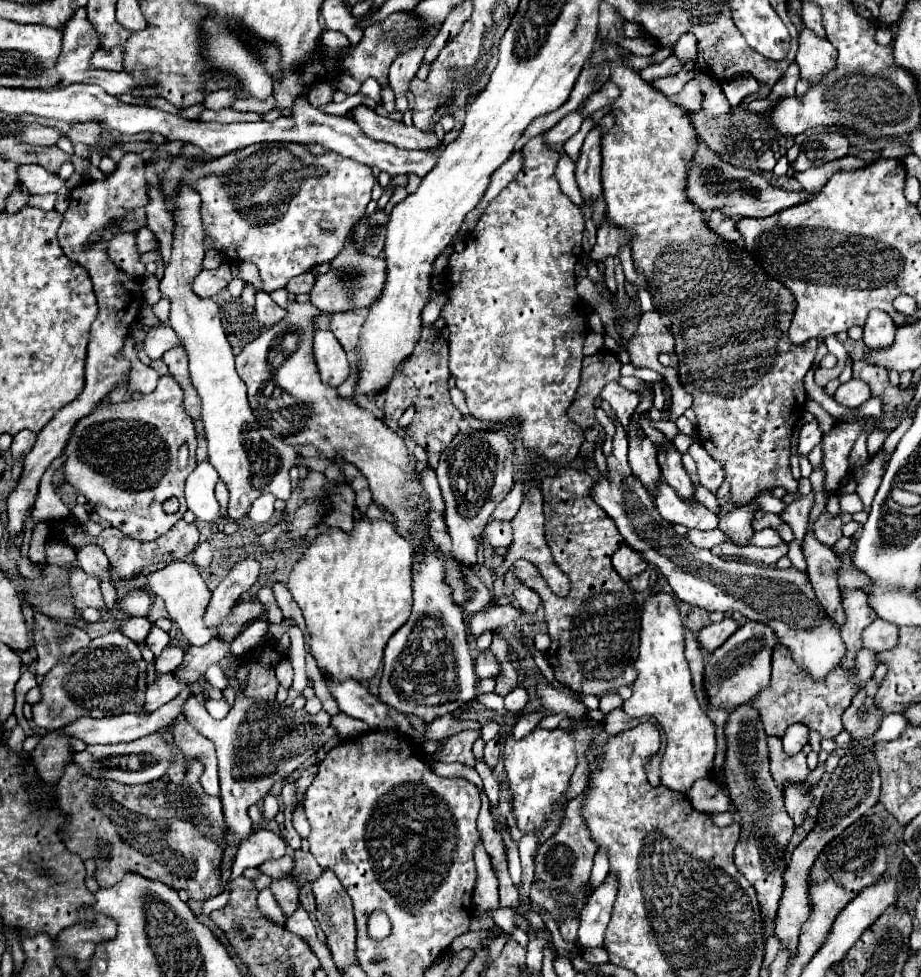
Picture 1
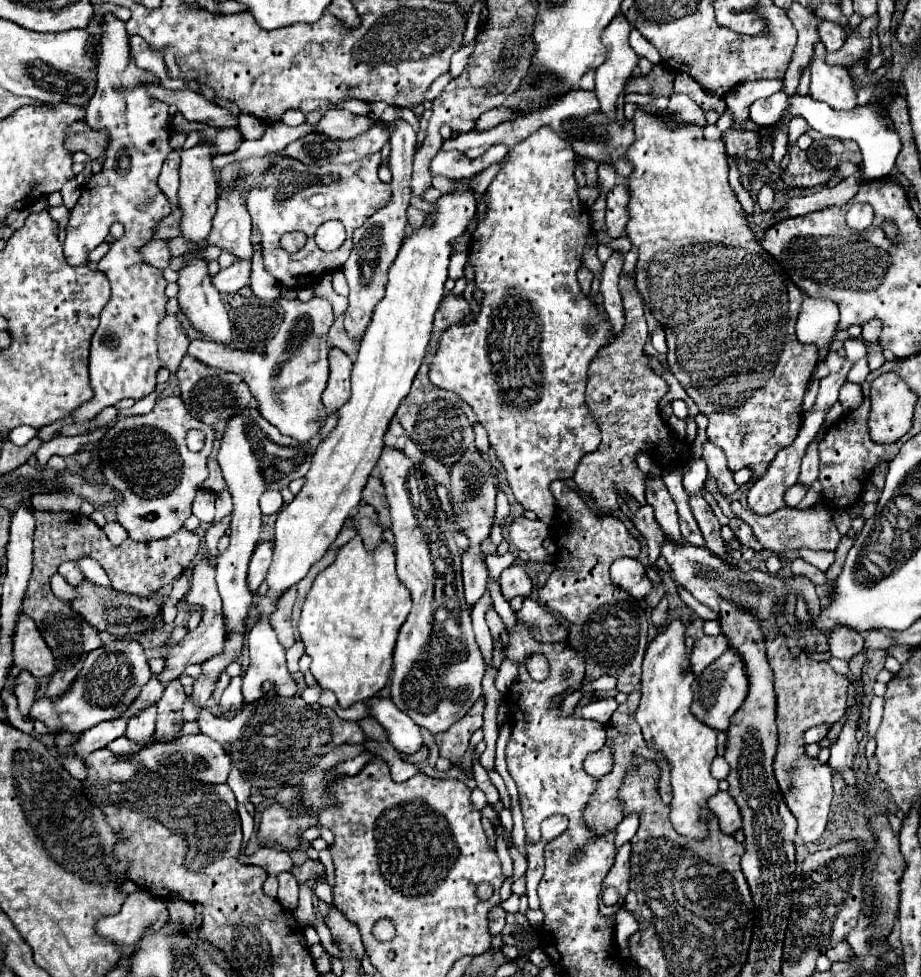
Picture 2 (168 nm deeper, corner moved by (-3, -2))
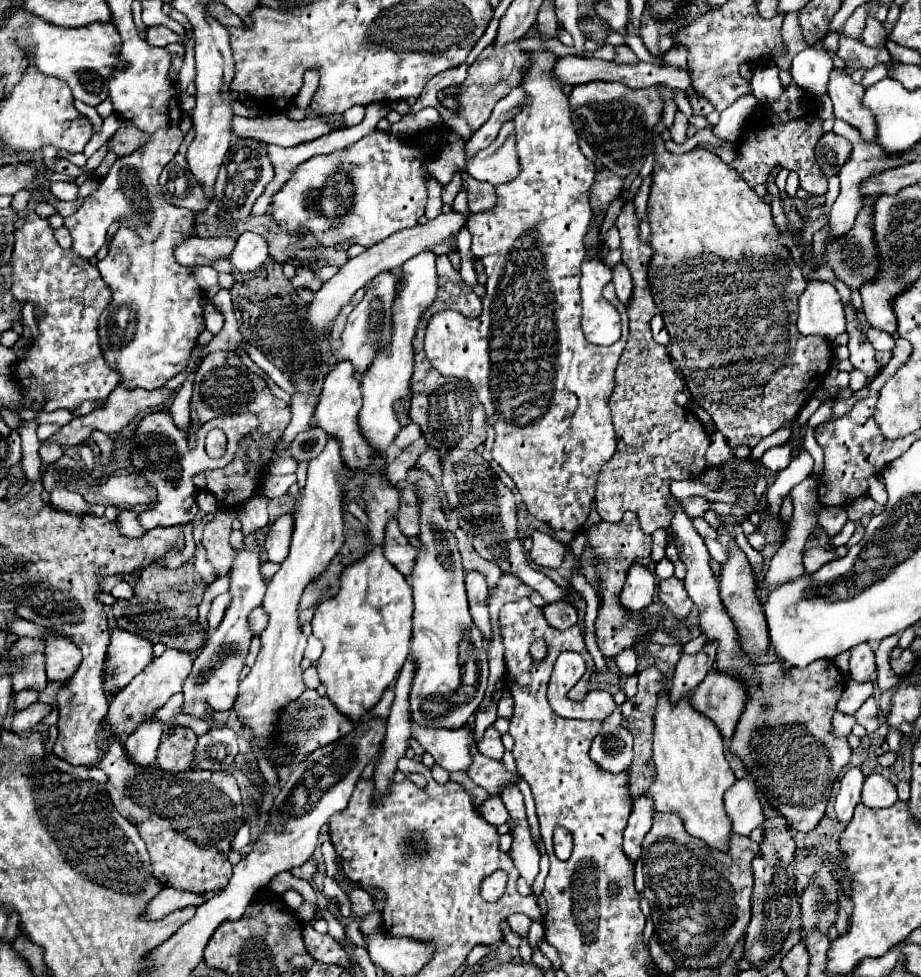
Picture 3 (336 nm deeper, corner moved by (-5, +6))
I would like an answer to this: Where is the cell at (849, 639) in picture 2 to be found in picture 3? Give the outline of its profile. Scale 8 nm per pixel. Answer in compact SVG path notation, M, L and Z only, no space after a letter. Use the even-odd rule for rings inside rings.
M867 643L851 651L851 679L865 681L875 673L875 655Z

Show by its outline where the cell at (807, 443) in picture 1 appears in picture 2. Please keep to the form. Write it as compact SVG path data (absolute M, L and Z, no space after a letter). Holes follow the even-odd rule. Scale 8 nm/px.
M815 437L805 455L803 455L803 465L801 465L801 475L799 475L799 483L805 483L805 485L811 485L815 479L817 479L817 469L819 469L819 451L817 451L817 443L819 443L819 437Z

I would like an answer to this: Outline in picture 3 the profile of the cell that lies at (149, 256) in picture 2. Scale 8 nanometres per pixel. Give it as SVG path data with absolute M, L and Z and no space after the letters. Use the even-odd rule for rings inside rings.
M191 237L185 243L175 247L175 259L185 267L195 265L213 265L217 259L227 259L235 249L235 239L217 237L217 239L201 239Z

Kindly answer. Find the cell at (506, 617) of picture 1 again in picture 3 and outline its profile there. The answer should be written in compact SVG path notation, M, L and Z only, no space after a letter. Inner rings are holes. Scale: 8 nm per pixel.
M557 601L543 607L545 619L555 629L569 629L577 623L577 609L569 601Z

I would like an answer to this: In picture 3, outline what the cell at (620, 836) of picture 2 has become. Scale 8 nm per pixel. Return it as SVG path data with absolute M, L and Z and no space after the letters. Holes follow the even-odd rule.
M667 689L661 693L655 715L653 763L657 775L647 793L655 799L655 811L679 815L691 837L701 839L711 849L727 851L731 819L723 805L723 793L735 783L735 775L725 759L723 739L705 715L697 715L697 711L689 707L687 697L681 703L671 705Z

